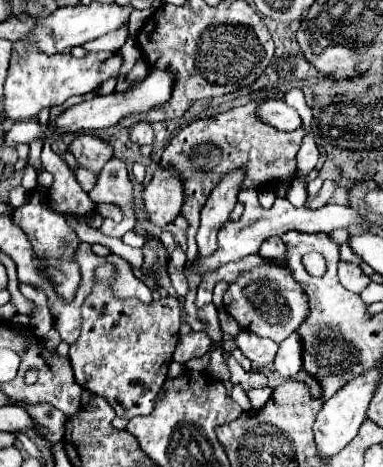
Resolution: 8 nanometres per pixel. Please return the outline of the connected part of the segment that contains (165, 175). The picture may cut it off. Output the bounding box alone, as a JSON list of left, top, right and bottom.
[144,165,186,227]

